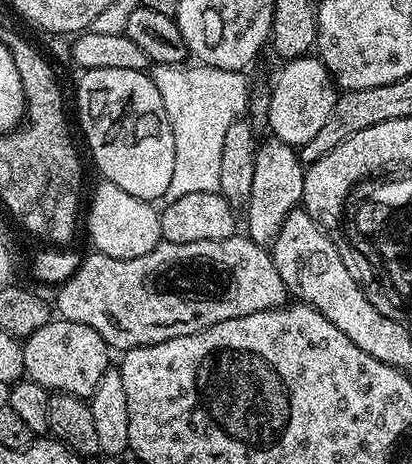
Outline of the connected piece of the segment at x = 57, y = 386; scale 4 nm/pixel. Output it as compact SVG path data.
M61 317L51 318L50 322L40 325L40 329L25 336L22 352L25 378L48 392L75 395L85 400L89 400L100 385L100 377L104 377L104 373L112 367L112 348L106 344L104 337L100 337L100 333L96 333L96 329L88 329L88 325Z

